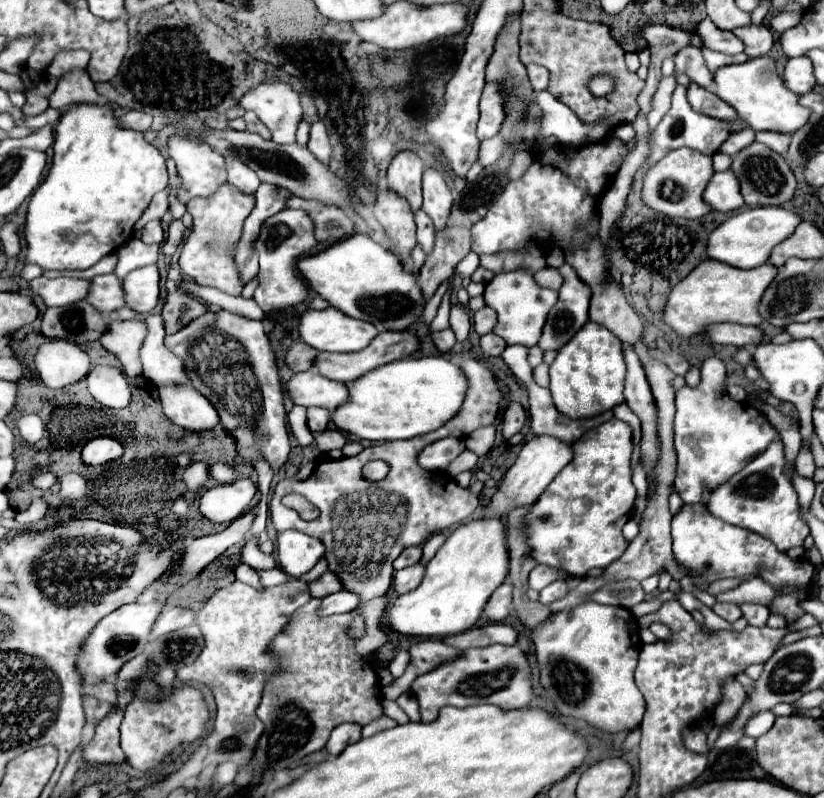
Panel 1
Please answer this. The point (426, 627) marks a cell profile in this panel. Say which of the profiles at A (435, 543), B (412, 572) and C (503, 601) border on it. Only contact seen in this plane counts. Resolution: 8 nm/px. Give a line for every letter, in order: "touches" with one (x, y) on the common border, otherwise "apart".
A: touches (440, 548)
B: touches (418, 584)
C: touches (491, 595)

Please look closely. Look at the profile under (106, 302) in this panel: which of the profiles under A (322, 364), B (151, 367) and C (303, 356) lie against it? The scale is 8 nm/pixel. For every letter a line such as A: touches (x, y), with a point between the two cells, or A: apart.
A: apart
B: apart
C: apart

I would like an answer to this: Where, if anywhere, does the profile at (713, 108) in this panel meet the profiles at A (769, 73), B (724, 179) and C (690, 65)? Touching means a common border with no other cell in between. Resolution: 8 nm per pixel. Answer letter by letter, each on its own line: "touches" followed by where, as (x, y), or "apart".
A: touches (725, 102)
B: apart
C: touches (701, 86)

